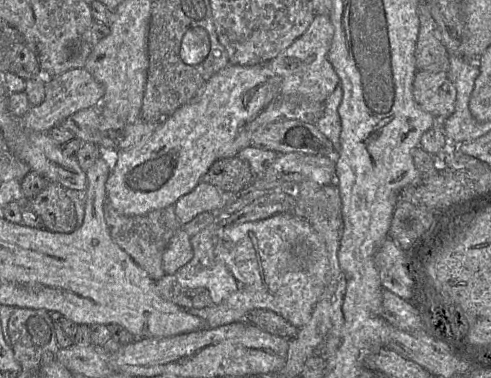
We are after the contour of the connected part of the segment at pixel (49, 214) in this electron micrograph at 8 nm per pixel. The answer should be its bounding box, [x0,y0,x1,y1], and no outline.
[23,181,77,233]

